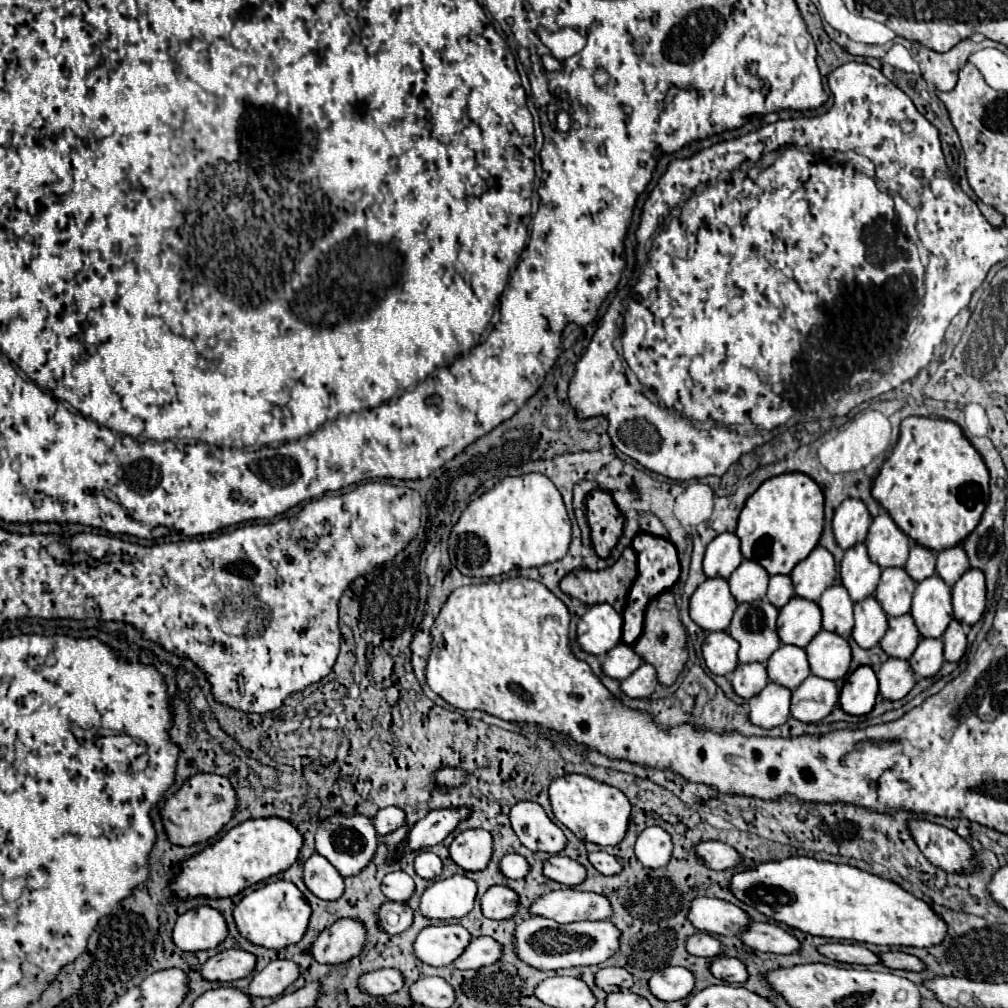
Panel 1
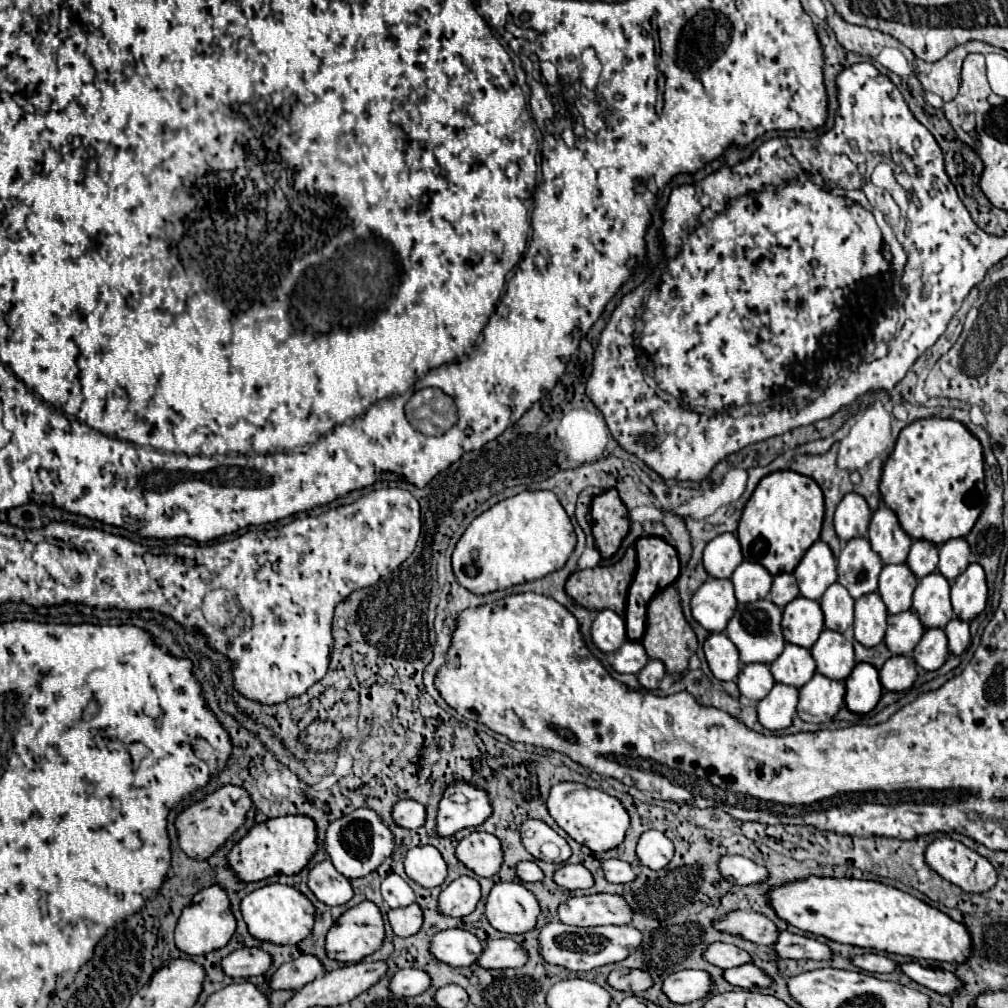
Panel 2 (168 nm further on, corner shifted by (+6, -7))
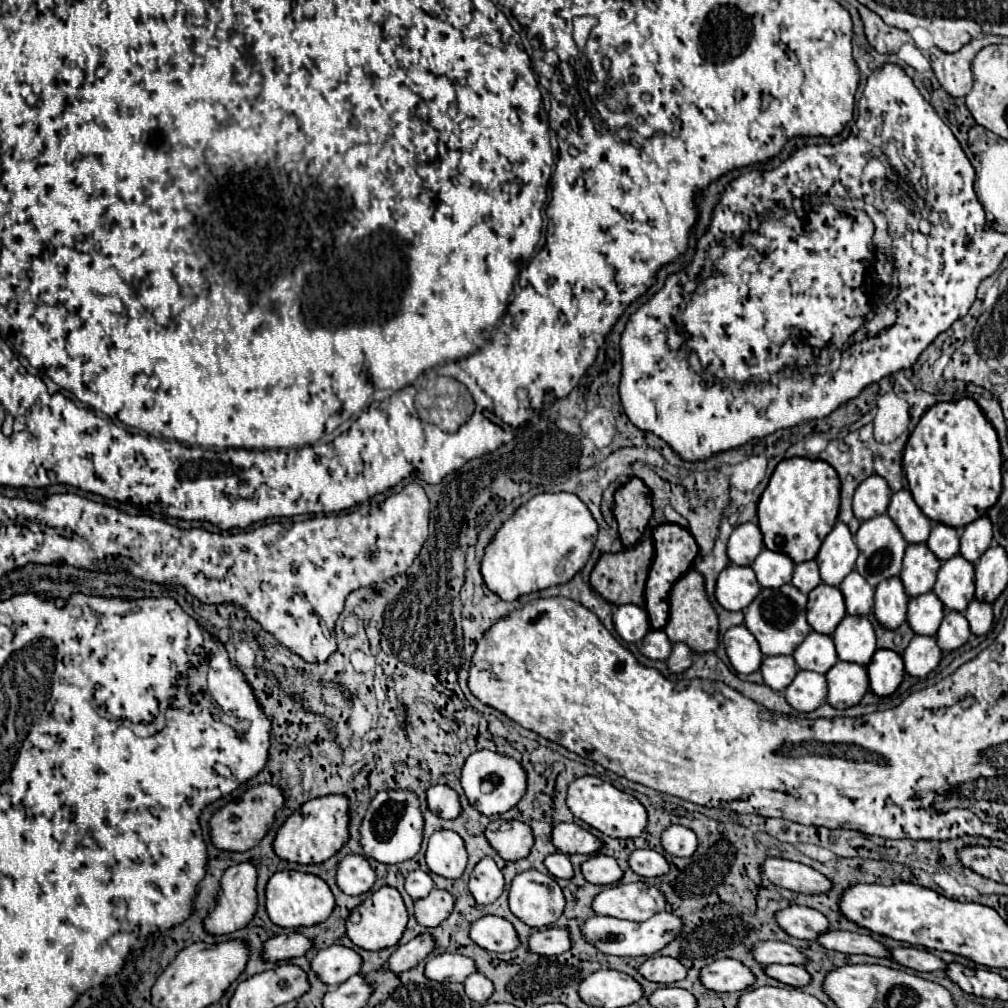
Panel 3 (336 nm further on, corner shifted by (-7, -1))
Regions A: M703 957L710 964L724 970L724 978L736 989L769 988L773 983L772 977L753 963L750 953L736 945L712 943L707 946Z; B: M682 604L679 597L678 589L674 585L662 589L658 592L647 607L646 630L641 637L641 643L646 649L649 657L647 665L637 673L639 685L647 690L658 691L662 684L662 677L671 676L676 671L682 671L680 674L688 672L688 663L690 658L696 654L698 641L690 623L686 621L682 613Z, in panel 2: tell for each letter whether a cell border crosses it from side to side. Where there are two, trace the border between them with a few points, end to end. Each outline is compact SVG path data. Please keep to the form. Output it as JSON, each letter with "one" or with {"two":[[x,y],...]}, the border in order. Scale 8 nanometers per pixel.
{"A":{"two":[[752,961],[738,966],[724,970]]},"B":{"two":[[649,660],[657,658],[665,667],[668,675]]}}

